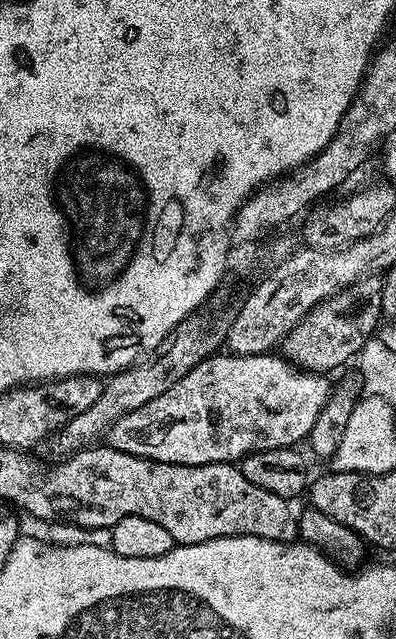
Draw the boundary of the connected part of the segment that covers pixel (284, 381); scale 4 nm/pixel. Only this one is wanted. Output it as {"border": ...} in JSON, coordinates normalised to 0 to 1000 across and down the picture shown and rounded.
{"border":[[[699,552],[558,554],[530,556],[429,612],[301,653],[270,678],[273,698],[404,725],[523,728],[596,726],[646,706],[768,695],[831,626],[828,592],[758,579]]]}

